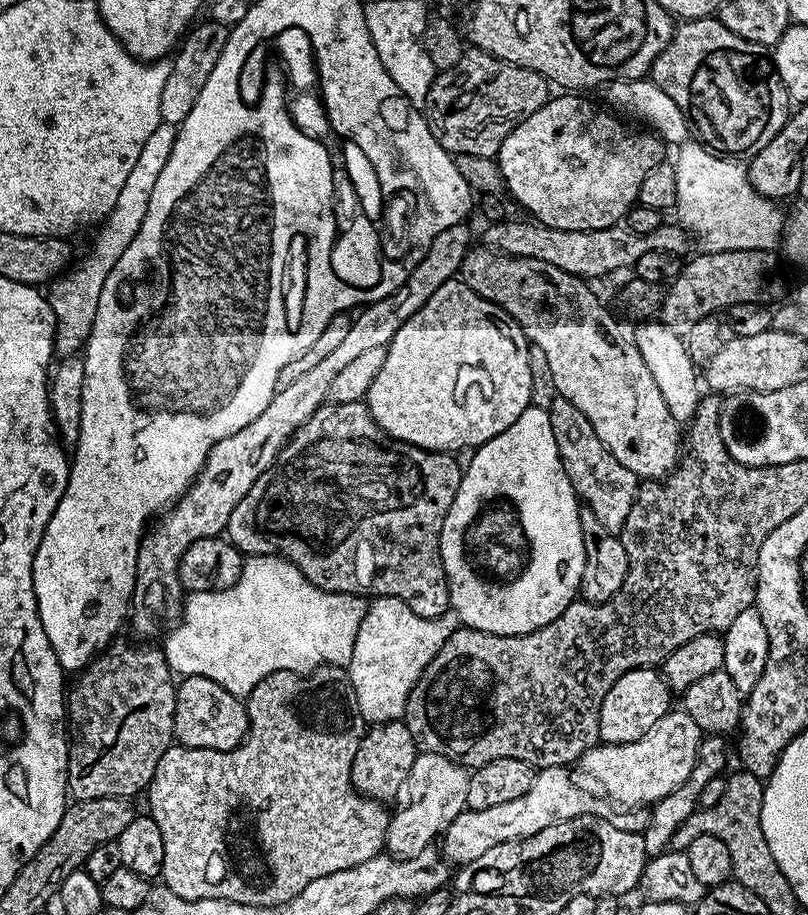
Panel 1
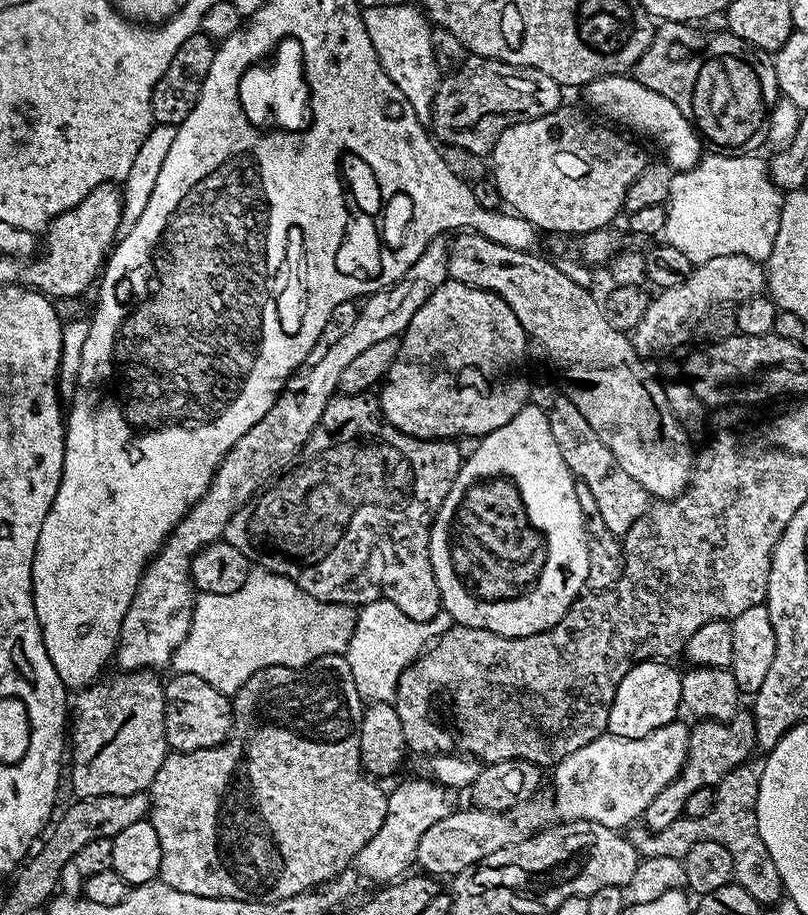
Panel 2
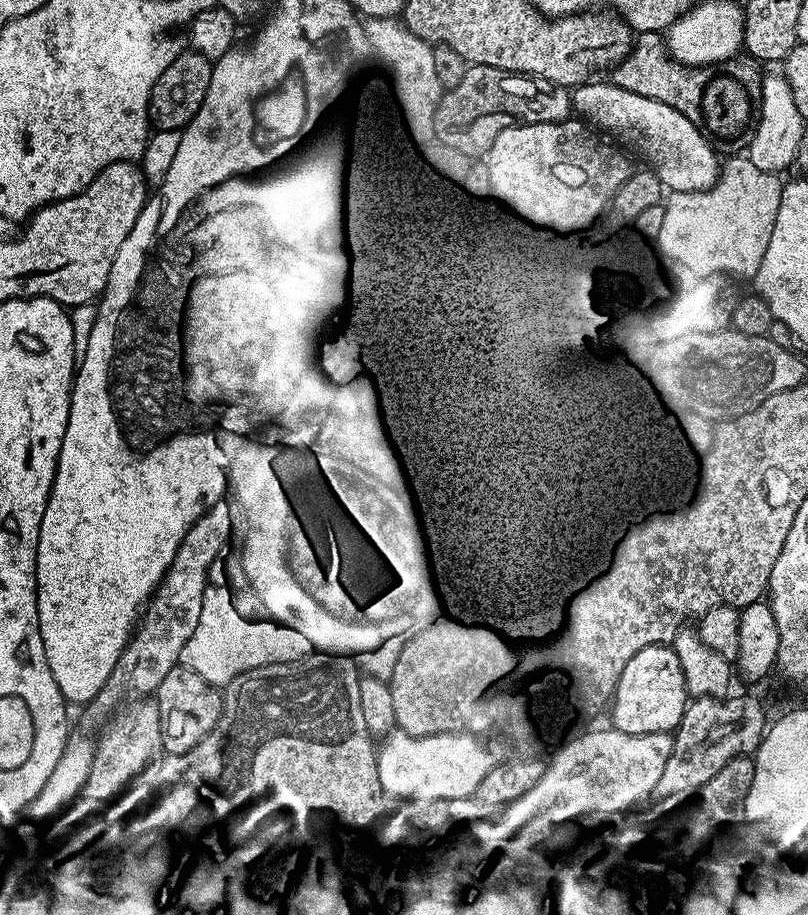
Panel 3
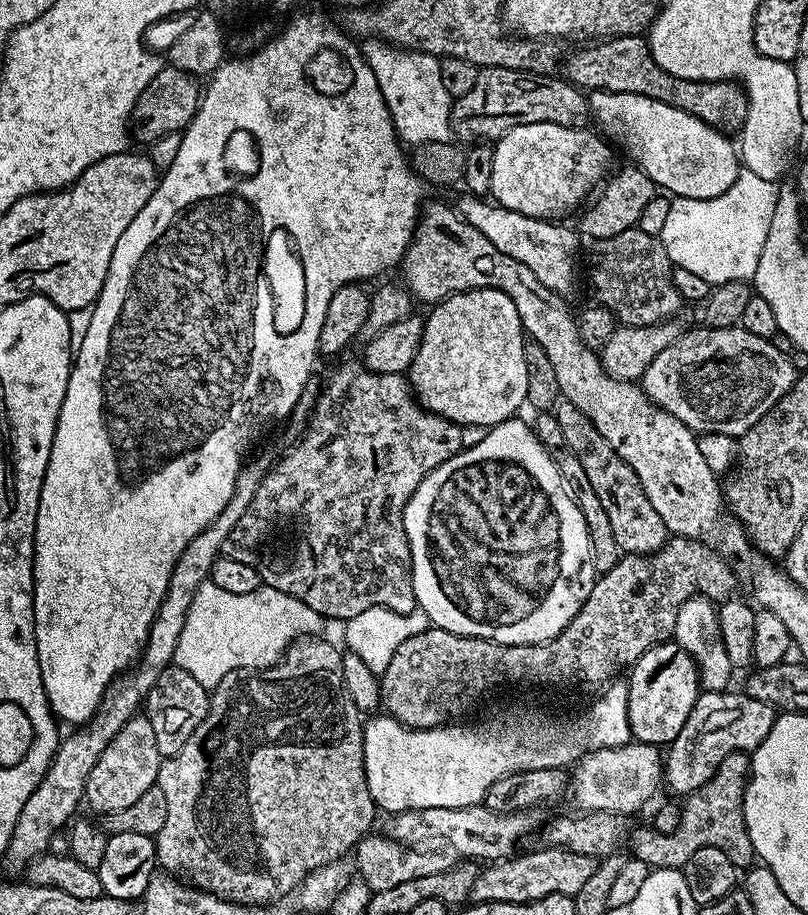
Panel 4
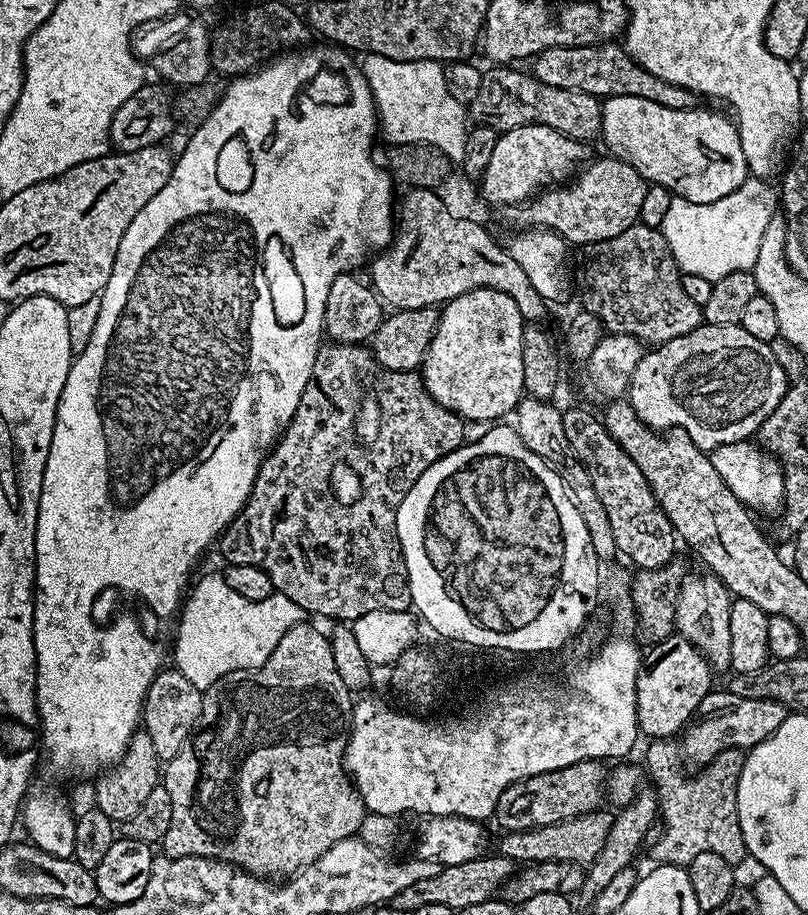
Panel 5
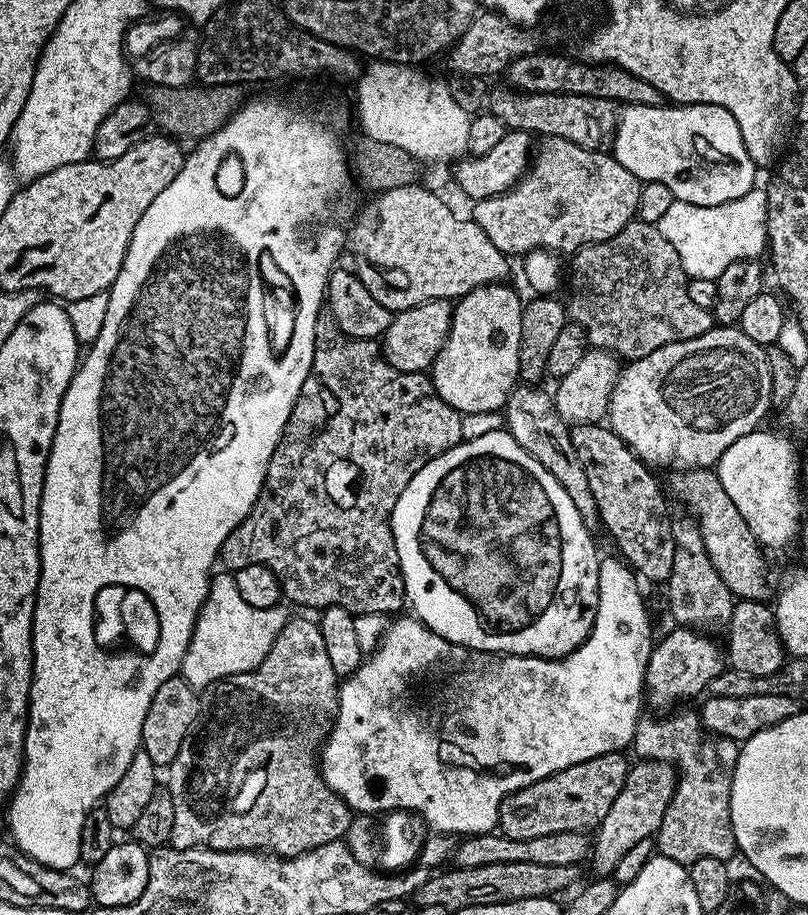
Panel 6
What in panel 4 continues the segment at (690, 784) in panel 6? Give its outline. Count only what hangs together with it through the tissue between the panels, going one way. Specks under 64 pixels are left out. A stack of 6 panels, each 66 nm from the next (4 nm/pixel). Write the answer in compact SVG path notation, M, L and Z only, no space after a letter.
M735 752L730 758L722 758L722 766L696 792L687 793L685 804L680 808L680 821L670 834L659 833L651 826L636 828L628 840L628 848L635 859L646 862L649 869L679 868L694 854L694 850L704 846L714 846L730 858L737 866L751 865L754 860L752 844L744 821L744 789L752 771L749 753Z

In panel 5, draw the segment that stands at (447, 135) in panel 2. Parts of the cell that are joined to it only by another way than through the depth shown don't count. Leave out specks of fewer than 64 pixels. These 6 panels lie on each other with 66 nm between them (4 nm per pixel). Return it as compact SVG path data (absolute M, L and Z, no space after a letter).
M496 66L491 70L484 72L482 90L478 90L478 98L470 105L477 125L492 127L503 134L523 124L538 123L566 134L571 140L585 142L603 133L604 106L597 97L578 90L562 90L562 86L546 86L546 82L537 82L527 71L515 72L517 69L512 66Z

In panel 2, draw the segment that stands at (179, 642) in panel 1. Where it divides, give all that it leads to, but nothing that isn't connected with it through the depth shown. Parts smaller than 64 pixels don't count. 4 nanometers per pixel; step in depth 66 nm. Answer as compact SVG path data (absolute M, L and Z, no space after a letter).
M256 570L249 575L246 586L242 586L242 590L234 590L234 594L205 592L197 595L190 634L186 634L182 646L178 646L172 655L171 667L176 672L198 674L198 678L202 678L202 682L210 682L214 690L235 694L244 685L246 678L263 668L279 664L288 668L304 668L323 656L347 653L357 615L357 609L347 604L323 604L315 600L287 576Z

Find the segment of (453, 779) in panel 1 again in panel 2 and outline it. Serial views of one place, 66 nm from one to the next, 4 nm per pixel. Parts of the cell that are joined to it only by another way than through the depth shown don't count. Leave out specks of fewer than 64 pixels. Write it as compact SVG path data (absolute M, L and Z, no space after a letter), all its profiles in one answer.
M404 780L396 789L388 792L388 805L386 806L386 818L382 827L366 846L357 854L354 864L360 867L364 876L379 882L395 882L413 867L418 842L422 842L422 834L434 826L434 822L442 822L452 812L457 811L457 793L453 789L437 782L428 780Z

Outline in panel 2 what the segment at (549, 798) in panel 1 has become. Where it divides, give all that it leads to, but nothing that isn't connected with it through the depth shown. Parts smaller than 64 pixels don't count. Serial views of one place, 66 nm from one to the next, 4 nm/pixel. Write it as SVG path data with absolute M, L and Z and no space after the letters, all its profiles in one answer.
M475 806L452 812L442 822L434 822L426 834L422 834L422 842L418 842L415 863L421 864L423 871L433 878L451 878L462 870L474 867L482 858L494 854L494 850L502 850L506 846L525 840L537 831L538 825L532 821L528 810L513 812L487 812Z

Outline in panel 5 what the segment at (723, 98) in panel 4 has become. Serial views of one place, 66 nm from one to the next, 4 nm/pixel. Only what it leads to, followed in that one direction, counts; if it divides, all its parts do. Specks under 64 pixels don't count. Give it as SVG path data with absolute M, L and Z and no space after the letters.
M616 42L577 48L548 48L544 52L539 52L531 64L530 72L536 77L537 82L546 82L546 86L562 86L562 90L578 90L597 98L646 98L646 102L658 102L658 106L667 108L691 108L698 100L695 92L654 78L650 70L643 68Z

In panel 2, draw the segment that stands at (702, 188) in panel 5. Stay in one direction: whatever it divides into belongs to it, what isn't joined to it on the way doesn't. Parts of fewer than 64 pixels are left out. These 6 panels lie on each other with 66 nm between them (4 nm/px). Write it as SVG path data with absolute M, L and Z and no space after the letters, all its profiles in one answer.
M635 75L603 76L583 85L583 92L584 100L593 108L591 109L593 113L601 112L602 115L617 120L617 122L612 121L617 125L625 124L620 126L625 129L633 128L634 131L657 140L661 150L664 151L663 159L676 172L695 168L699 163L702 157L700 150L702 140L693 128L691 119L684 116L682 110L678 110L678 106L674 106L670 98L662 98L662 94L654 94L654 90L646 90L646 86L642 86L642 82L638 82Z

